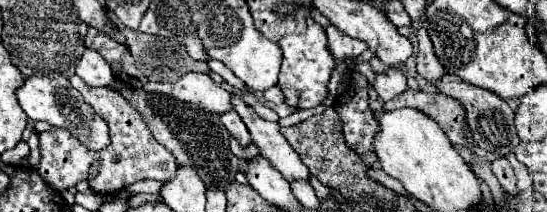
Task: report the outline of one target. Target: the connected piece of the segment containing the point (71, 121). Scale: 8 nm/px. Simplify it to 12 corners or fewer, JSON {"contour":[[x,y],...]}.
{"contour":[[28,76],[16,90],[30,120],[68,128],[90,150],[106,122],[68,78]]}

